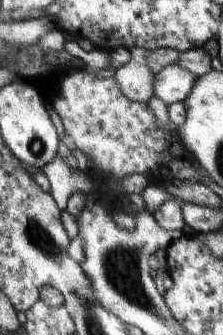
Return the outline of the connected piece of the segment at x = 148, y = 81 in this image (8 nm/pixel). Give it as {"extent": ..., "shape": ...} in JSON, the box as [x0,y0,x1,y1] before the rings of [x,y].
{"extent":[116,60,154,103],"shape":[[[131,60],[116,70],[116,81],[129,100],[147,103],[154,96],[154,72],[145,64]]]}

